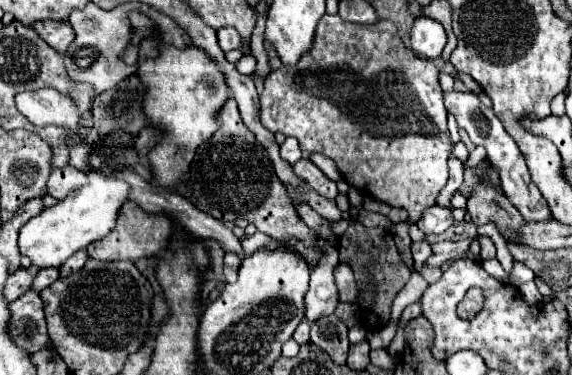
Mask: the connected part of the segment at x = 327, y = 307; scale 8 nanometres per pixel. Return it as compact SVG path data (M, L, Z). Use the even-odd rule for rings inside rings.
M319 240L321 246L325 246L325 258L323 264L319 264L317 268L311 270L311 284L309 284L309 292L305 296L305 318L309 322L321 318L321 316L329 316L335 312L337 304L339 304L339 290L333 278L333 268L335 268L335 260L339 260L339 254L335 248L327 246L323 240Z

